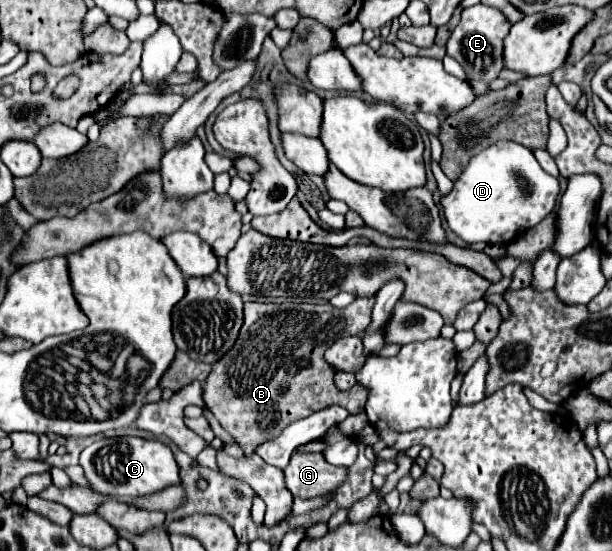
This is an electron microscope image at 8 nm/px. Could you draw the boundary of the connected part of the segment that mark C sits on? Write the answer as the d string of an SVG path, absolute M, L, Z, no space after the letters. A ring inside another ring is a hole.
M114 436L92 442L82 450L80 466L84 468L84 476L94 492L114 498L138 498L146 494L156 494L158 490L166 490L166 486L182 482L180 466L166 444L134 436Z

